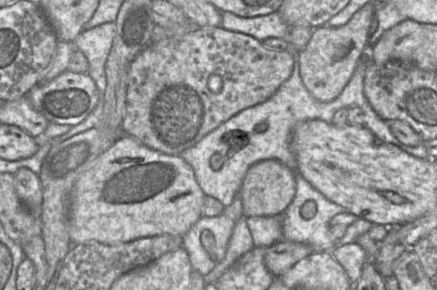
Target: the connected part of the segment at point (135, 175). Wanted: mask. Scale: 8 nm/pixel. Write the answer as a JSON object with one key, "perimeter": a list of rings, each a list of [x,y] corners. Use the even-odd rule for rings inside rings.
{"perimeter":[[[121,134],[74,183],[69,202],[69,238],[72,244],[97,241],[115,245],[162,234],[184,235],[202,217],[205,196],[193,168],[180,155],[153,150]]]}

